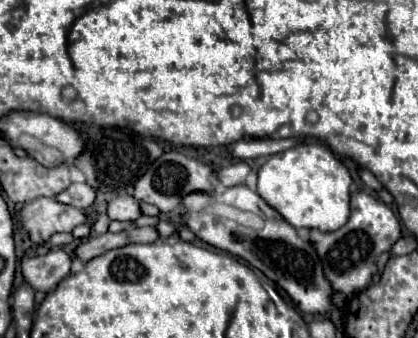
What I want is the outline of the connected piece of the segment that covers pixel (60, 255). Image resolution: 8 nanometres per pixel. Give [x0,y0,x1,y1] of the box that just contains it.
[21,248,73,292]

